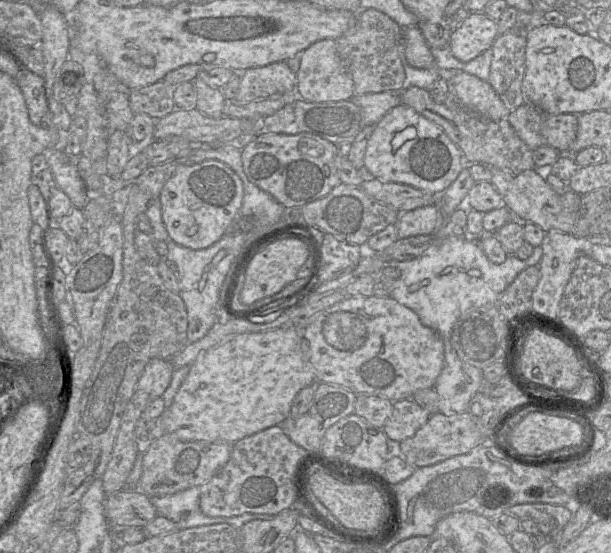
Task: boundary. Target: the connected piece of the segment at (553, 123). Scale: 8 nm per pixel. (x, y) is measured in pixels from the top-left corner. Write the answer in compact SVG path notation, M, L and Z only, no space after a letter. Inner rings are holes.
M578 114L548 115L542 128L546 145L569 154L569 148L576 136L577 118Z

